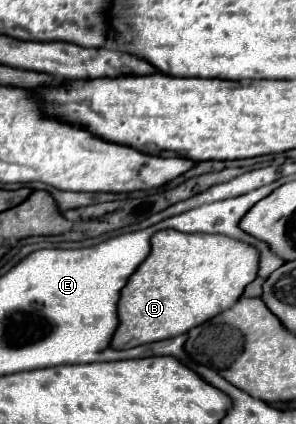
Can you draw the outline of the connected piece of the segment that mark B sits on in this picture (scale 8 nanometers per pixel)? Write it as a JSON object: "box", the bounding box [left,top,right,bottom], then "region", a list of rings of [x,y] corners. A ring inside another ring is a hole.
{"box":[111,230,259,350],"region":[[[163,230],[153,234],[149,256],[129,276],[129,282],[121,292],[119,306],[117,306],[119,326],[111,338],[111,348],[127,350],[139,344],[151,344],[151,342],[175,338],[199,326],[201,322],[207,322],[209,318],[221,314],[223,310],[233,306],[239,300],[243,288],[257,278],[257,262],[259,262],[259,252],[253,246],[247,246],[245,242],[237,242],[229,236],[183,234],[177,230]]]}

